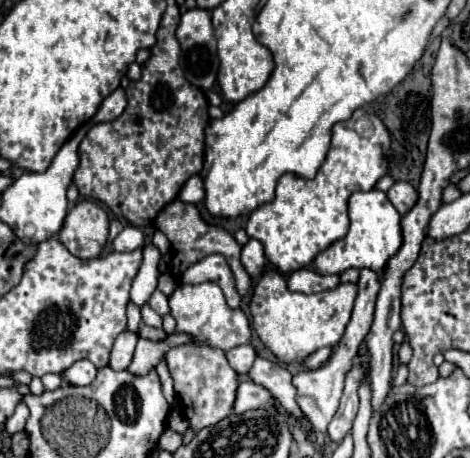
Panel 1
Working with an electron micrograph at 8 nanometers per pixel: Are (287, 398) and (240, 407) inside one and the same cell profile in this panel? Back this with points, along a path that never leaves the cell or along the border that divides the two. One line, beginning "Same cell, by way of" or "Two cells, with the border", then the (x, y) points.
Two cells, with the border (248, 378), (252, 379), (254, 382), (256, 382), (256, 384), (259, 384), (260, 386), (264, 386), (264, 388), (267, 388), (274, 395), (275, 399)

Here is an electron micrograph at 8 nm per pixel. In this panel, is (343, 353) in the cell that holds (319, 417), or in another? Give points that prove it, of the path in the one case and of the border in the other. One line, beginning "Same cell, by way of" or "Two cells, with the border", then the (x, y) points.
Same cell, by way of (325, 418), (322, 398)

